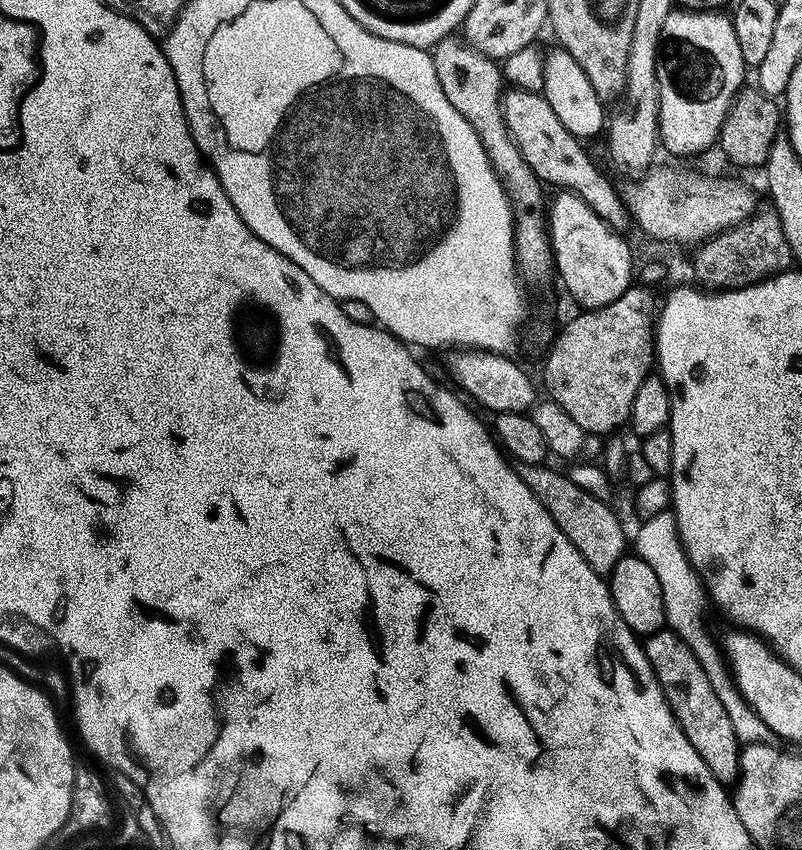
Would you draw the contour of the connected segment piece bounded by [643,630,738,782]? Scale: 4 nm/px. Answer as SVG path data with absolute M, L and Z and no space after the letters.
M658 631L647 637L643 641L643 645L646 658L655 667L656 674L670 697L672 710L676 713L676 718L680 721L684 733L690 738L690 742L698 750L698 754L706 762L706 766L712 768L720 781L727 781L727 776L731 772L733 775L733 757L737 755L738 748L737 745L724 744L723 738L716 736L716 732L721 732L724 736L728 736L732 732L732 720L728 717L728 712L724 709L719 694L716 693L717 685L712 677L706 674L706 670L698 662L698 658L694 658L690 646L686 646L686 642L682 642L682 638L678 638L676 632Z

